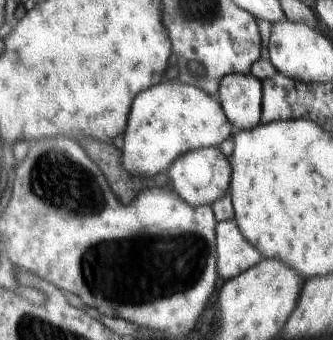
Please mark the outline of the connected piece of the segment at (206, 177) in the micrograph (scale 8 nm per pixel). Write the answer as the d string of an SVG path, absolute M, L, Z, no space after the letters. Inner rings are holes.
M202 148L191 151L176 159L169 167L170 186L186 203L198 206L211 206L229 193L232 185L233 166L221 148Z

